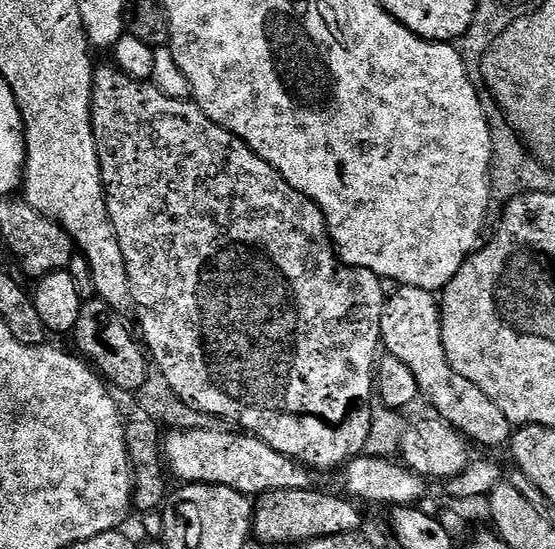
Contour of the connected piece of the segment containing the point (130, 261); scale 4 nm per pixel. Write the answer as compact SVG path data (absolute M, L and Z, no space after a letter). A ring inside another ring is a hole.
M114 66L102 68L96 67L95 77L93 78L93 98L91 99L91 125L95 131L95 141L97 142L97 150L99 151L99 161L101 162L101 174L103 175L103 193L107 196L107 209L109 210L109 218L113 222L113 230L117 234L117 242L121 242L121 254L125 254L125 270L129 274L129 286L131 287L131 303L137 309L139 307L139 324L143 327L143 336L141 332L141 340L145 345L146 351L149 353L150 359L153 361L154 367L161 374L165 374L166 381L172 386L177 394L177 398L183 403L187 403L195 411L208 418L220 416L223 420L232 420L244 433L255 436L257 439L264 440L273 450L277 450L278 454L287 455L289 459L293 459L299 464L316 473L327 472L330 468L342 469L348 461L364 455L364 448L369 442L370 424L371 424L371 399L373 397L373 389L376 387L376 363L377 357L381 352L381 314L383 313L383 305L385 303L385 287L384 281L377 274L373 274L364 268L350 268L339 259L334 244L331 243L331 234L327 230L327 221L323 216L323 212L311 201L305 194L301 194L297 190L293 190L293 186L289 186L289 182L285 182L285 178L281 178L281 174L277 174L277 170L273 170L273 166L269 166L269 162L265 162L256 154L253 149L247 145L244 140L239 140L229 130L225 130L216 124L203 113L198 104L190 99L174 100L169 98L162 90L152 86L150 83L141 80L132 80L130 76L120 72Z

